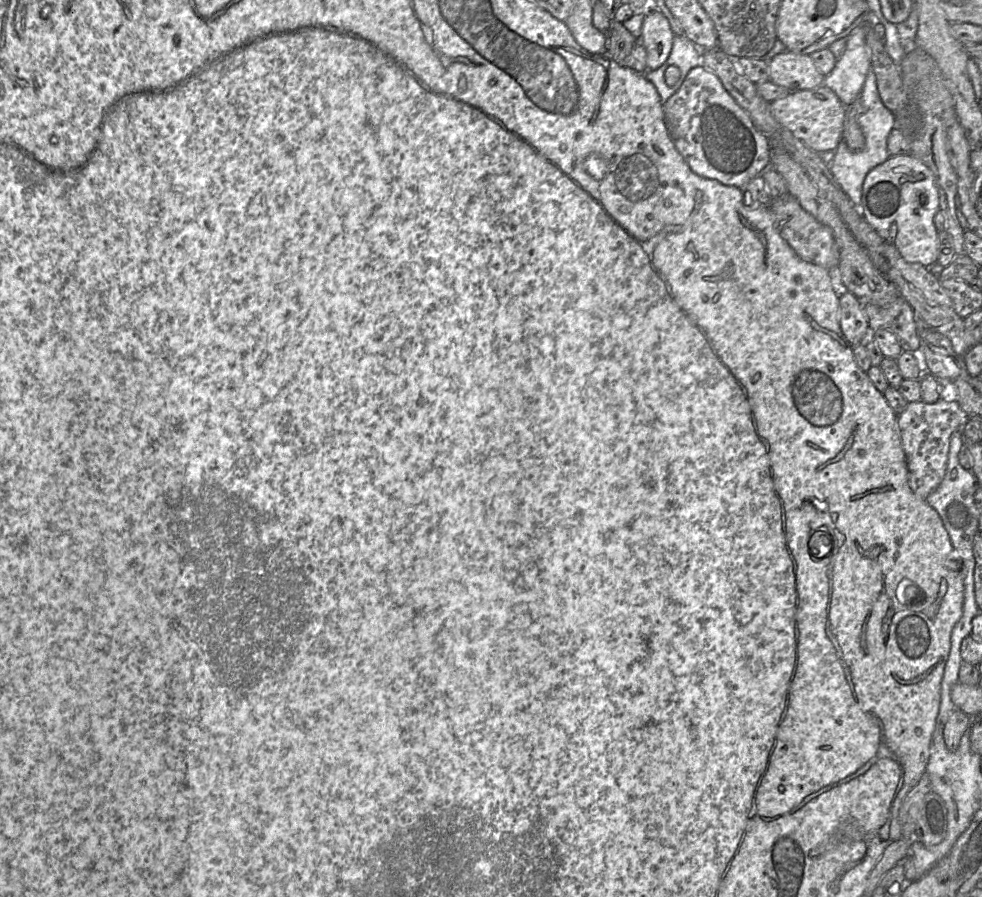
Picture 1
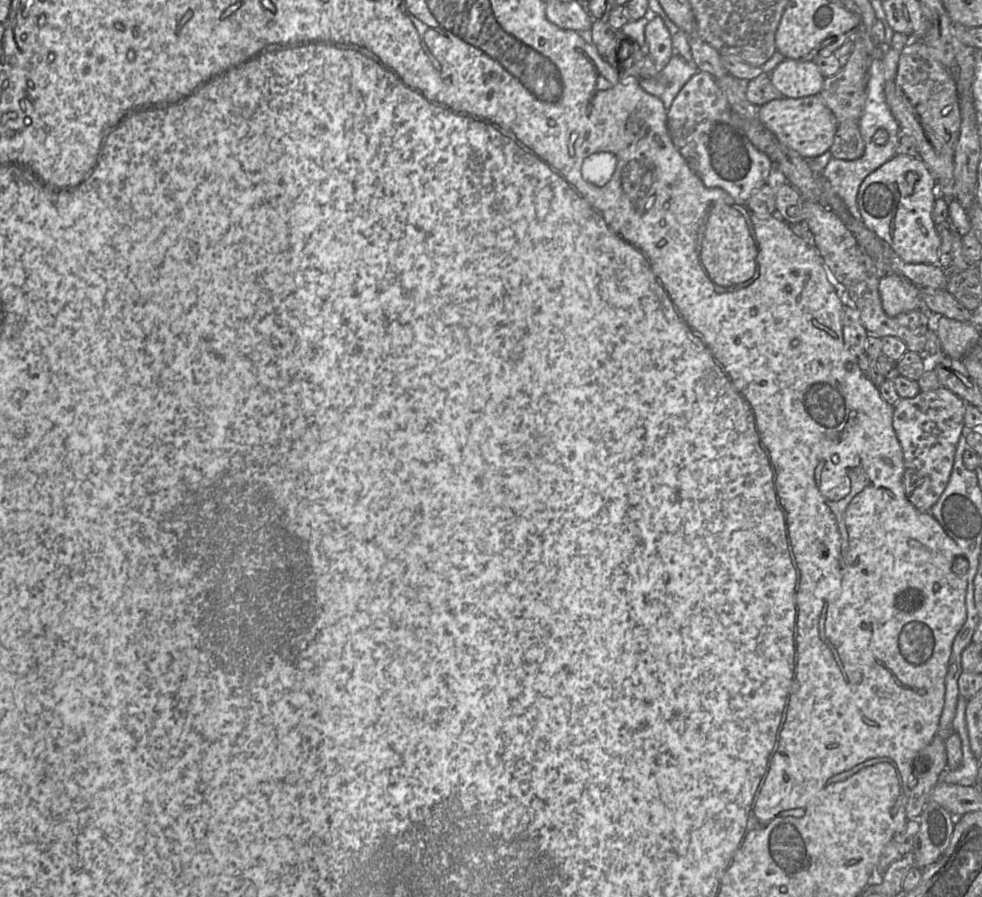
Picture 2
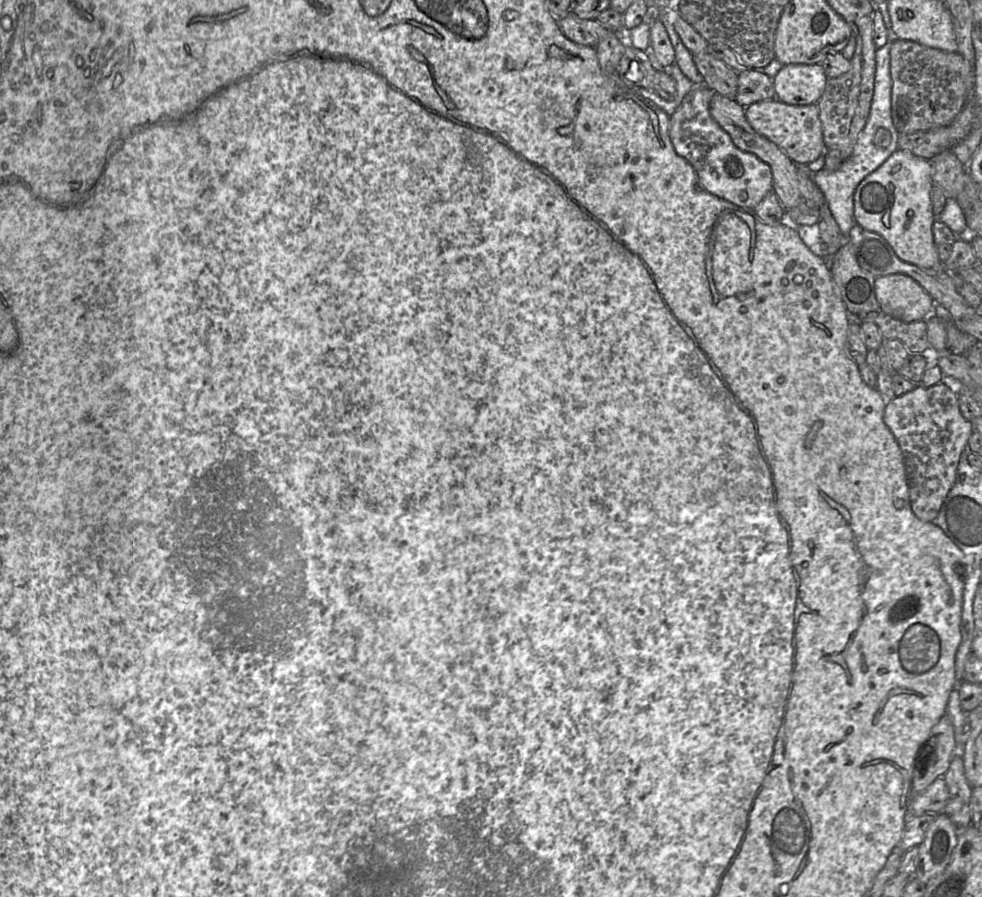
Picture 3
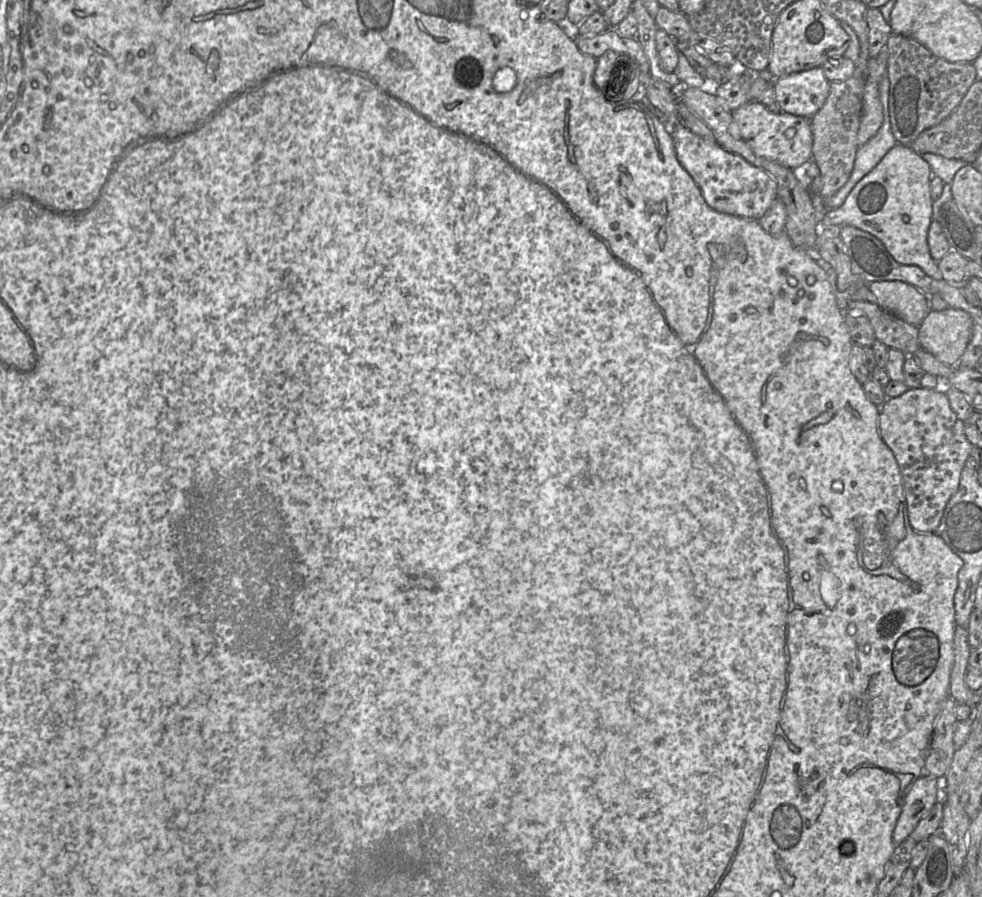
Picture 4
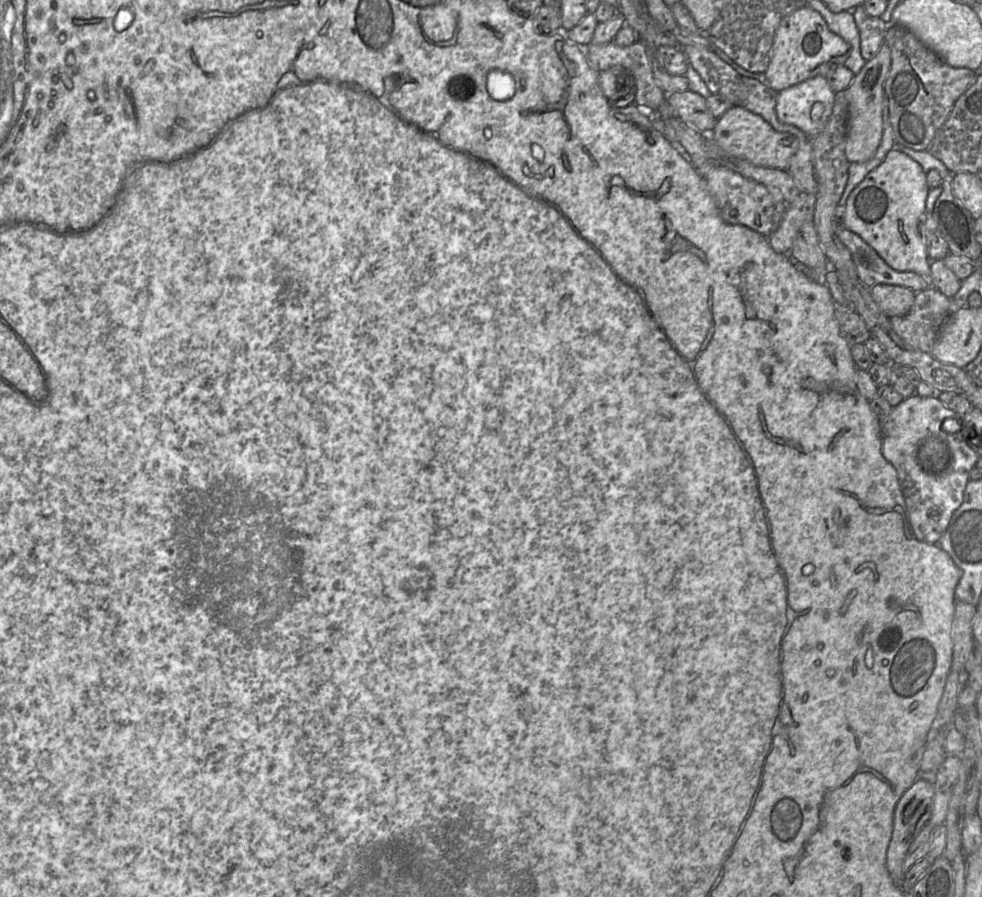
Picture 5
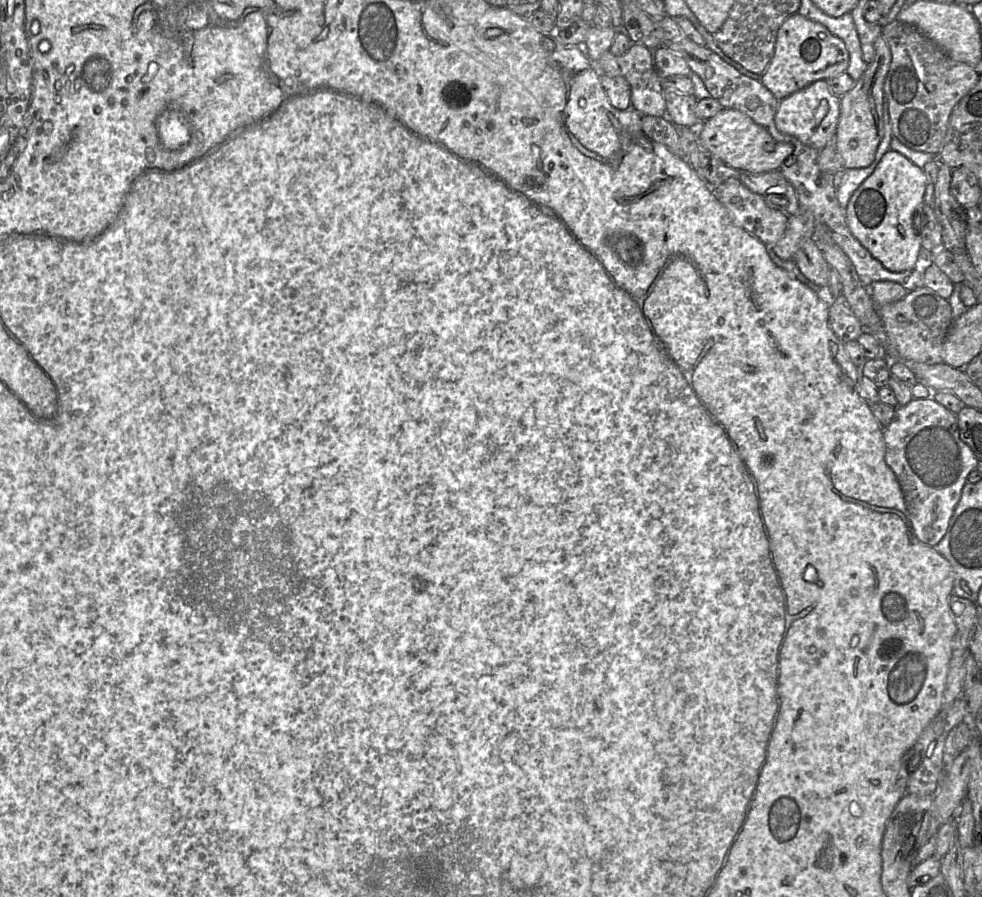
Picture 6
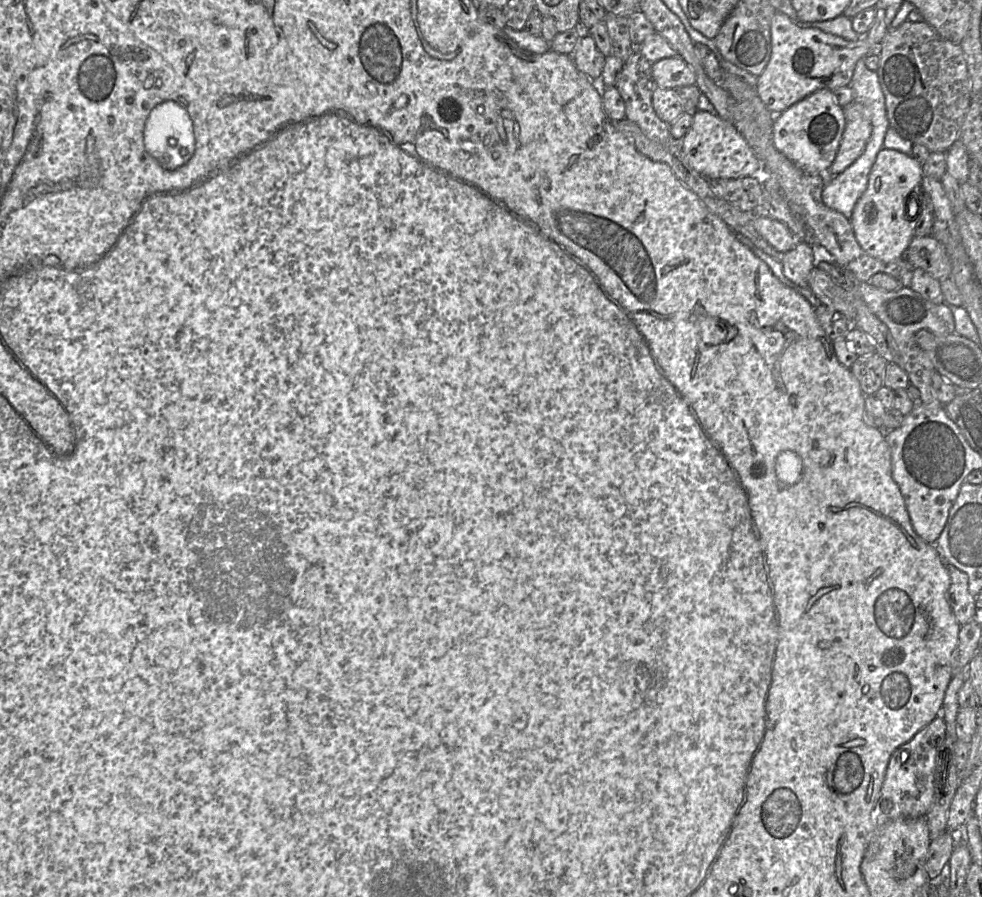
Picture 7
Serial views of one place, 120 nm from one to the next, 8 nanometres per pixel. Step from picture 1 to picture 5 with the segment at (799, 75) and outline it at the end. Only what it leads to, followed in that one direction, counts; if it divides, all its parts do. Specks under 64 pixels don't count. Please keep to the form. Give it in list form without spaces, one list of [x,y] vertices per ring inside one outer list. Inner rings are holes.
[[[816,75],[778,92],[776,115],[781,123],[795,126],[807,136],[814,137],[825,127],[832,113],[834,102],[835,92],[823,75]]]

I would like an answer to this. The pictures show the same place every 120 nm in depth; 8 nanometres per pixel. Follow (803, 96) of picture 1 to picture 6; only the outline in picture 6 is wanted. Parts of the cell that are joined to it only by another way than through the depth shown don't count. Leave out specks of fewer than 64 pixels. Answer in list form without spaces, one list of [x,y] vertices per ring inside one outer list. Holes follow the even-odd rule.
[[[722,108],[716,115],[701,123],[697,128],[697,135],[702,146],[726,165],[751,173],[766,173],[779,170],[783,161],[793,152],[793,145],[776,142],[769,132],[756,124],[748,115],[731,108]]]

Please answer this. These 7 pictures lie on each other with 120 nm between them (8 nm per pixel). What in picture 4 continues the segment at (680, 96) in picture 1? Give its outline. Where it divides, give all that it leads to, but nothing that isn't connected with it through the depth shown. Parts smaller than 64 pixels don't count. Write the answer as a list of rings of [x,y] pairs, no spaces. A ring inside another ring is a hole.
[[[674,121],[669,133],[672,136],[679,163],[691,175],[708,206],[715,211],[758,221],[777,199],[777,183],[768,172],[752,165],[740,155],[726,151],[717,142],[704,140],[679,121]]]

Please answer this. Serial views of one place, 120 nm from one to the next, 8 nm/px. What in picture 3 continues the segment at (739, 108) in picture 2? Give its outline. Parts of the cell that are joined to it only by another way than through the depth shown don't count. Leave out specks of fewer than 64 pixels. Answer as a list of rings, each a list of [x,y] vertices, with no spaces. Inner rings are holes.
[[[709,53],[692,54],[697,70],[704,78],[704,85],[714,93],[735,100],[738,73]]]

